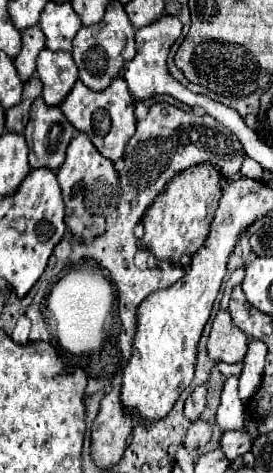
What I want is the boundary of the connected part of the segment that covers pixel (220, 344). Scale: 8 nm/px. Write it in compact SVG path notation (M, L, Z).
M244 266L234 270L232 276L228 278L228 282L226 282L224 296L220 300L220 310L218 310L214 322L212 322L212 330L210 330L208 344L206 344L210 360L222 360L222 362L228 362L228 364L236 364L246 354L248 338L246 338L246 334L242 334L242 330L238 330L232 324L232 318L228 314L228 300L230 300L232 288L236 284L240 284L242 278L244 278Z

